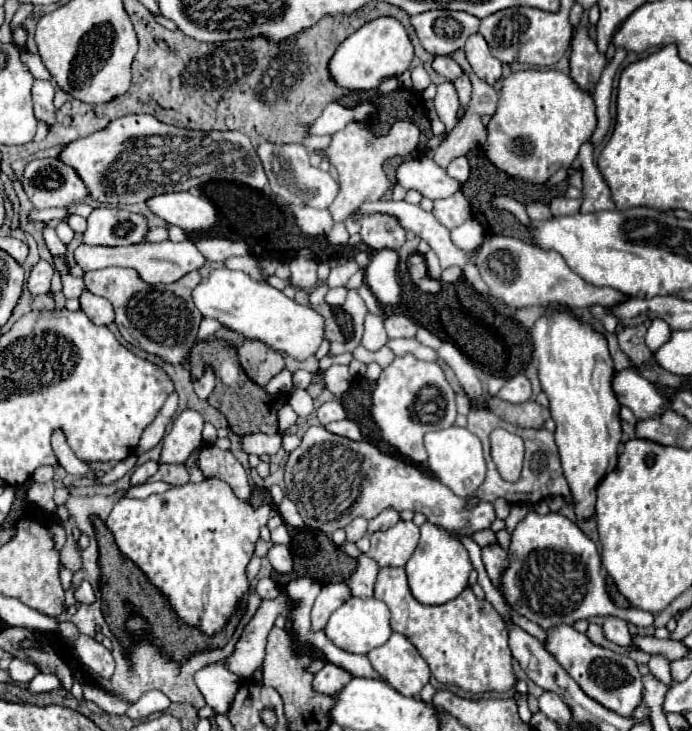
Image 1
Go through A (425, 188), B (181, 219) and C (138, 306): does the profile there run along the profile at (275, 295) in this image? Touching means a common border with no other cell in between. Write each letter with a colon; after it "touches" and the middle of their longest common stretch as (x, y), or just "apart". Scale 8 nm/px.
A: apart
B: apart
C: touches (194, 300)

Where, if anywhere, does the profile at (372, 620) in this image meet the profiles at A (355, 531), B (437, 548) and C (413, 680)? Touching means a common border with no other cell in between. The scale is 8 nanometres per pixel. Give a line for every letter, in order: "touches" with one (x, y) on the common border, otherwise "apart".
A: apart
B: apart
C: touches (382, 644)

